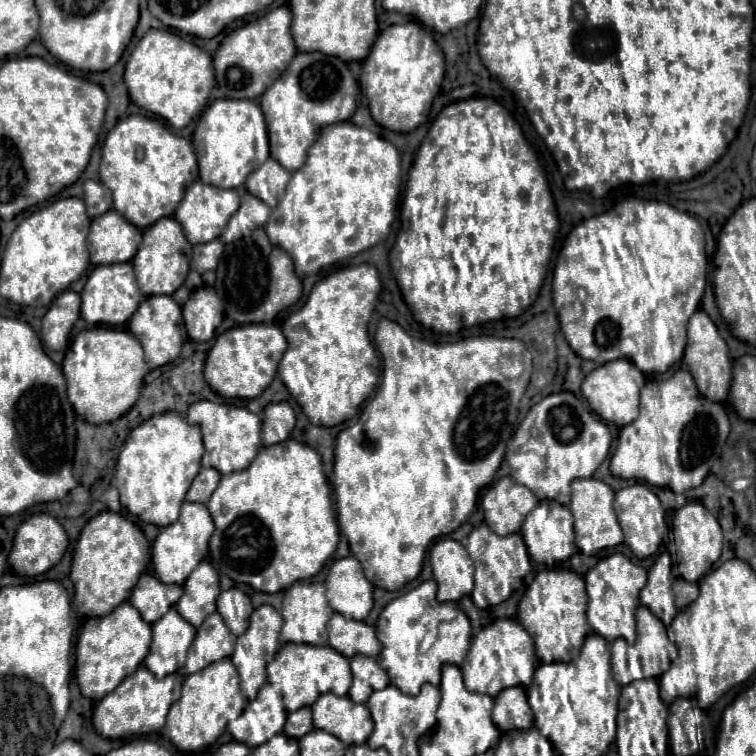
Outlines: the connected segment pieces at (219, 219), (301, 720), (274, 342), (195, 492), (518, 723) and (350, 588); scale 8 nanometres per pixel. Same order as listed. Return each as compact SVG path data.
M195 181L187 187L185 197L181 199L181 203L175 211L175 219L185 229L185 237L189 239L189 243L195 245L195 243L213 241L221 235L221 229L225 229L225 221L229 221L229 217L237 211L239 199L241 197L239 197L237 189L219 189L219 187L207 185L203 181Z
M301 707L301 709L293 711L293 713L289 713L287 723L285 723L285 735L299 739L305 733L309 733L309 729L313 729L311 709L309 707Z
M249 323L237 325L217 337L215 345L209 349L205 363L205 379L213 391L223 397L253 399L261 395L273 381L277 373L279 359L287 349L287 339L277 325Z
M201 469L199 475L193 479L189 491L187 491L187 501L197 501L197 503L207 503L209 493L219 485L221 473L215 469Z
M507 687L495 697L493 723L505 729L529 729L533 725L533 711L527 703L527 693L523 687Z
M349 555L333 561L327 581L327 601L343 617L363 621L373 607L373 585L365 579L361 563Z

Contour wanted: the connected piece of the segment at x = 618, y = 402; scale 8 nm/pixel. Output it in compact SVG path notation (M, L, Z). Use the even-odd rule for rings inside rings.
M617 359L593 369L585 377L581 391L597 417L601 417L607 423L615 423L617 427L625 427L639 415L639 391L643 383L645 375L633 365L631 359Z

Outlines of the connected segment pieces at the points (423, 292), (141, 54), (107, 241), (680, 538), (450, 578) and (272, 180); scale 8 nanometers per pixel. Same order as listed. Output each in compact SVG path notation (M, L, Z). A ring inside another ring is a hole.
M471 97L463 101L455 101L441 109L437 119L431 123L425 139L421 141L421 147L415 155L413 167L409 171L409 181L405 189L402 202L400 221L401 227L397 233L397 241L389 253L391 269L397 279L397 285L403 293L405 303L409 305L413 317L427 329L433 329L435 333L459 333L463 327L473 327L487 321L497 321L503 317L517 317L521 315L539 295L539 289L543 285L543 277L549 267L551 251L555 243L556 233L559 228L557 209L547 185L547 179L543 175L543 169L529 147L527 139L523 137L521 127L513 119L513 115L499 105L491 97Z
M149 29L125 65L125 85L133 103L183 129L207 105L215 85L211 55L173 31Z
M109 209L101 217L95 217L89 229L87 247L91 253L91 263L121 263L131 261L141 243L141 231L129 223L121 213Z
M689 501L687 505L675 511L672 529L674 544L671 545L672 549L669 545L667 551L671 556L672 565L677 565L676 569L679 569L678 572L672 572L672 575L685 581L699 581L721 555L723 533L717 519L711 513L707 513L707 509L701 503Z
M443 537L429 553L433 577L439 585L437 601L459 601L473 589L473 561L467 549L453 539Z
M267 159L261 167L257 167L247 177L245 187L255 197L261 197L261 201L275 207L279 203L279 199L283 197L289 177L291 177L291 173L287 169L283 169L275 159Z

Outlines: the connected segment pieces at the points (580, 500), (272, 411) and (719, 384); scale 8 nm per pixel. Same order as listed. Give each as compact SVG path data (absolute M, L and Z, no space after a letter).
M593 477L575 479L571 483L571 489L573 489L573 499L569 509L575 517L575 541L579 551L583 551L585 555L595 555L605 547L619 545L623 541L623 531L613 509L613 495L615 495L613 489L607 483Z
M287 401L271 403L263 411L263 445L275 445L289 437L295 427L295 413Z
M695 311L687 325L687 345L685 345L680 367L693 373L693 379L697 381L697 387L701 389L703 397L709 397L709 401L725 401L729 393L729 381L731 381L731 357L727 343L719 335L715 323L709 319L705 311Z

